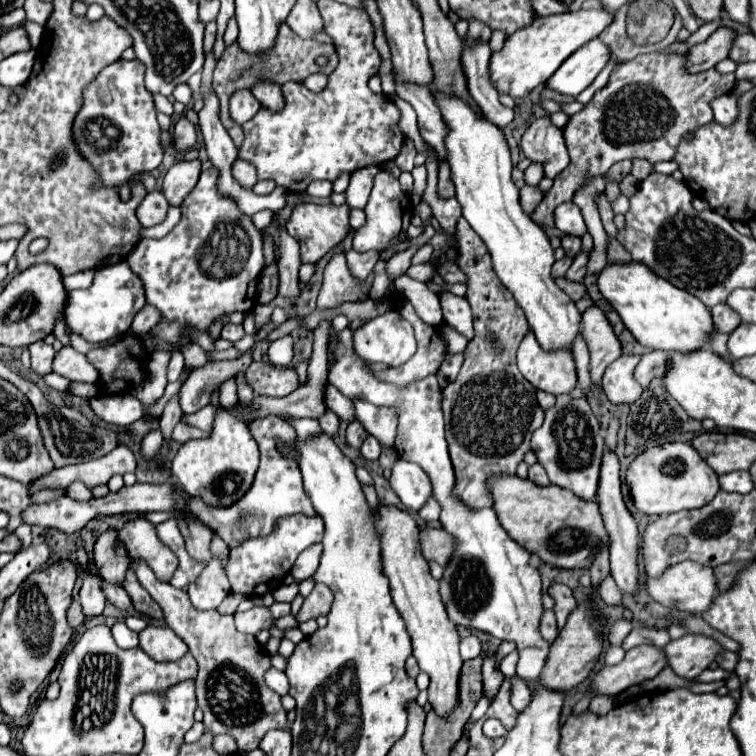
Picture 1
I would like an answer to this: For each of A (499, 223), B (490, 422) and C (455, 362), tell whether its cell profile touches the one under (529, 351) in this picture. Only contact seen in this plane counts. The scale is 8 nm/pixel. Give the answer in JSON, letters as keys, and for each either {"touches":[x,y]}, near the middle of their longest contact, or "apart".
{"A":{"touches":[545,347]},"B":{"touches":[517,364]},"C":"apart"}

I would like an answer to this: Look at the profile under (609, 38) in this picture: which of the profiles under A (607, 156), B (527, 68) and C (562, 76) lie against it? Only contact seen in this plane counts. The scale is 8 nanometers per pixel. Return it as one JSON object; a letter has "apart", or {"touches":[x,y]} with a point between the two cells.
{"A":{"touches":[630,60]},"B":{"touches":[607,26]},"C":{"touches":[606,46]}}

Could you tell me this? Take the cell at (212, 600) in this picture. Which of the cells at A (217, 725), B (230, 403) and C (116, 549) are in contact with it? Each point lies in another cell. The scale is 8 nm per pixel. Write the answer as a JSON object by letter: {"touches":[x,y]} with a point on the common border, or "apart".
{"A":{"touches":[195,606]},"B":"apart","C":"apart"}

